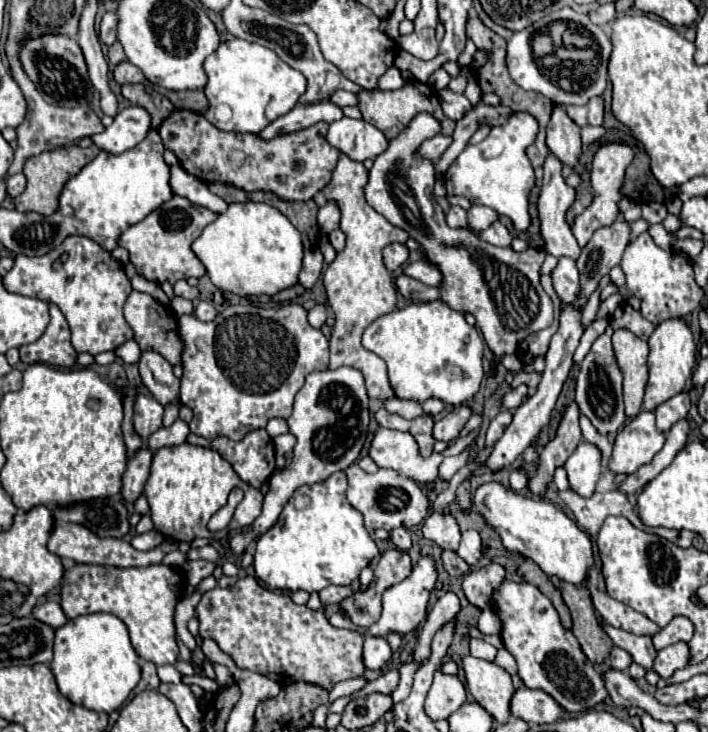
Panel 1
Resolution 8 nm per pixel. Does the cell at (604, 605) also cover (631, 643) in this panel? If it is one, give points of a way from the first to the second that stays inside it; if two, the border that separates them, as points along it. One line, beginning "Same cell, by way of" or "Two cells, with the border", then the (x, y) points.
Two cells, with the border (601, 621), (632, 634), (652, 637)

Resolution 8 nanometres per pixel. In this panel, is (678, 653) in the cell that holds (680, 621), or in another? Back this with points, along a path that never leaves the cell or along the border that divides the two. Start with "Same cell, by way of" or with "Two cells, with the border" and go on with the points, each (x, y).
Two cells, with the border (657, 651), (662, 650), (662, 648), (665, 648), (666, 646), (670, 646), (670, 644), (675, 644), (681, 641), (690, 644)

